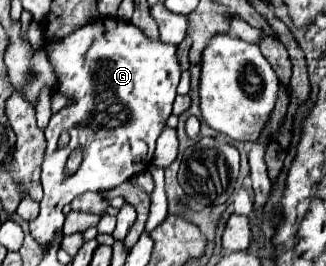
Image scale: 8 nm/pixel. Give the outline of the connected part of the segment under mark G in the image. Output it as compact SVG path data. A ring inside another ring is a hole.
M99 17L93 23L87 23L65 37L51 39L45 43L45 53L57 77L55 91L63 93L73 101L71 105L55 113L45 129L47 151L41 165L41 185L45 195L41 201L39 217L29 223L29 231L37 239L37 243L49 247L55 231L63 227L63 207L71 203L73 197L85 191L101 193L113 189L125 183L131 175L149 167L155 151L155 141L161 135L167 117L171 115L181 71L175 57L177 45L151 41L141 33L139 27L117 17ZM63 131L71 135L71 143L65 149L57 149L57 139ZM73 149L83 149L83 161L75 173L65 175L65 163Z

